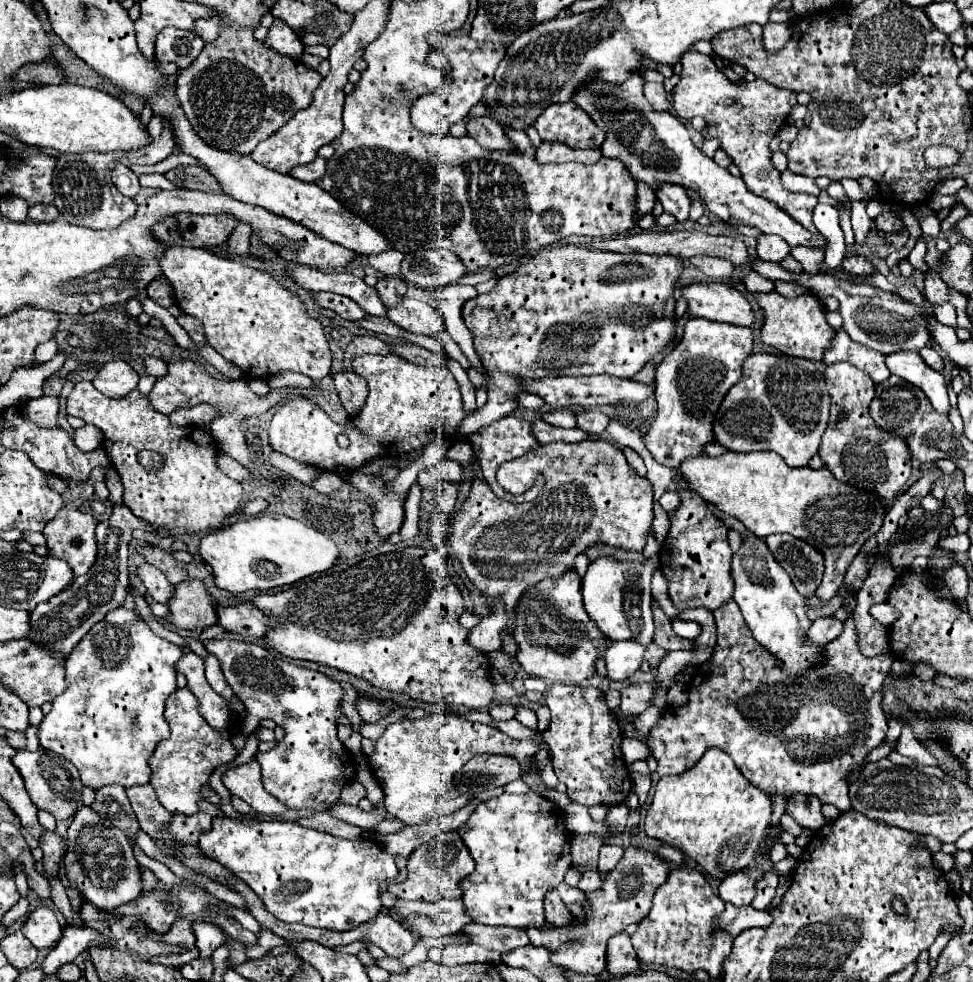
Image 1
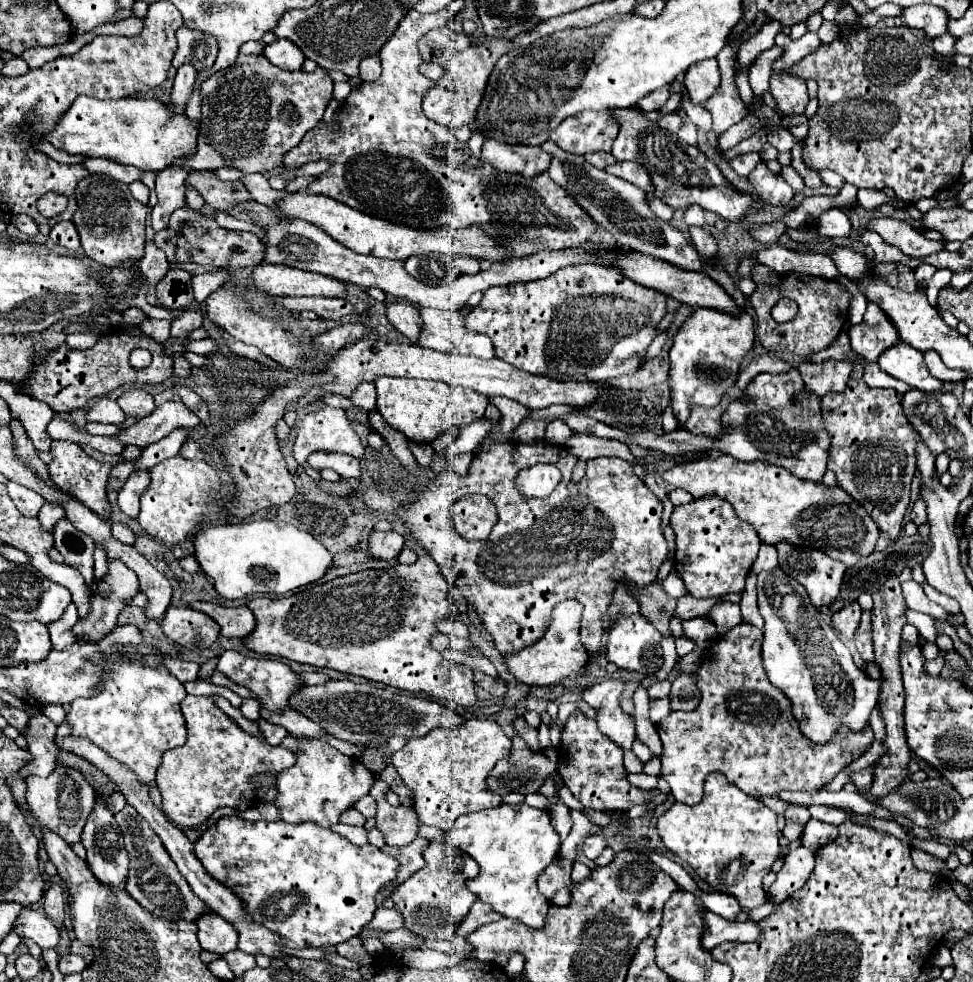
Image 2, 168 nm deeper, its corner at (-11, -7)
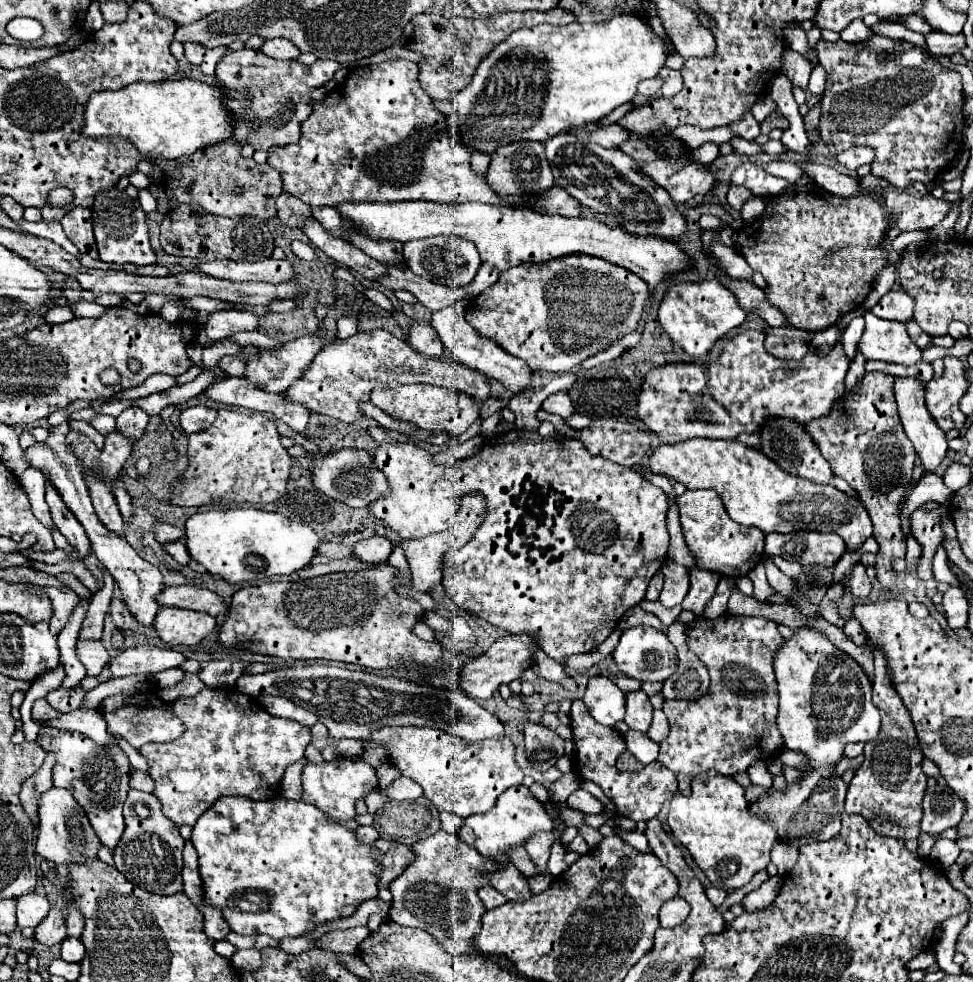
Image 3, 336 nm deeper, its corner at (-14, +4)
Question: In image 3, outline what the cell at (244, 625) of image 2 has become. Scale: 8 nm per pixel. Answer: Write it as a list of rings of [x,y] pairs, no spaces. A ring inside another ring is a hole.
[[[179,585],[179,587],[165,587],[155,601],[161,607],[179,607],[179,609],[193,609],[201,613],[209,613],[213,617],[223,615],[227,611],[227,603],[219,599],[213,591],[195,587],[195,585]]]

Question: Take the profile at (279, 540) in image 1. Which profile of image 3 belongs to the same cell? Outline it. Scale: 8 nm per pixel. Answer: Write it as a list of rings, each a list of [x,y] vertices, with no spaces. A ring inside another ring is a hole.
[[[261,509],[199,511],[185,523],[187,551],[205,565],[211,575],[221,575],[229,583],[261,581],[273,575],[289,575],[309,565],[317,551],[319,537],[303,523],[295,523],[281,513]]]

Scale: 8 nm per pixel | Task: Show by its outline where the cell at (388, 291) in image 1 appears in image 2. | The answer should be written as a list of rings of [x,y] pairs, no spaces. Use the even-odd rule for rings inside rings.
[[[388,302],[386,316],[394,324],[398,332],[416,342],[416,334],[420,334],[420,314],[410,302]]]

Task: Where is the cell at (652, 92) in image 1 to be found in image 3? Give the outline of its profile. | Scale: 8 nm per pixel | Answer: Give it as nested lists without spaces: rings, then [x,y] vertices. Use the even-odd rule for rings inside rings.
[[[655,77],[655,79],[647,79],[647,81],[639,83],[639,87],[637,87],[637,93],[645,95],[645,97],[655,97],[655,95],[659,93],[661,85],[663,85],[663,79],[659,79],[659,77]]]

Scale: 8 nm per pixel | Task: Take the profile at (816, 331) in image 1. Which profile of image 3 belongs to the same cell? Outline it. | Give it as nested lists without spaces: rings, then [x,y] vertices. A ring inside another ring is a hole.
[[[817,183],[803,187],[787,187],[783,193],[769,197],[765,203],[765,213],[755,221],[741,227],[735,235],[735,249],[745,257],[745,261],[759,271],[769,287],[765,295],[775,307],[791,319],[795,329],[805,331],[823,331],[835,325],[843,315],[857,309],[873,289],[873,281],[881,269],[889,265],[887,251],[881,247],[889,229],[915,231],[931,229],[945,219],[949,213],[949,203],[945,199],[935,199],[931,193],[919,195],[909,191],[881,191],[881,201],[871,193],[857,193],[855,197],[837,197],[821,189]]]

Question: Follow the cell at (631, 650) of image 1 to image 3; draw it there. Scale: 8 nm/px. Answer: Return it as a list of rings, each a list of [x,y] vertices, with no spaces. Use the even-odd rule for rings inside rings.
[[[603,675],[589,679],[583,703],[591,717],[607,727],[613,727],[625,715],[625,693]]]

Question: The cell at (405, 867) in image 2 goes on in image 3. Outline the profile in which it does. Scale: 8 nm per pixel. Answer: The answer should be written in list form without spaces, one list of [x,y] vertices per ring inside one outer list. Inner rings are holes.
[[[377,839],[371,843],[371,847],[379,851],[379,855],[377,855],[377,861],[381,865],[381,871],[377,875],[379,887],[389,887],[389,883],[393,879],[397,879],[407,869],[407,865],[415,859],[413,851],[407,845],[401,845],[395,841]]]

